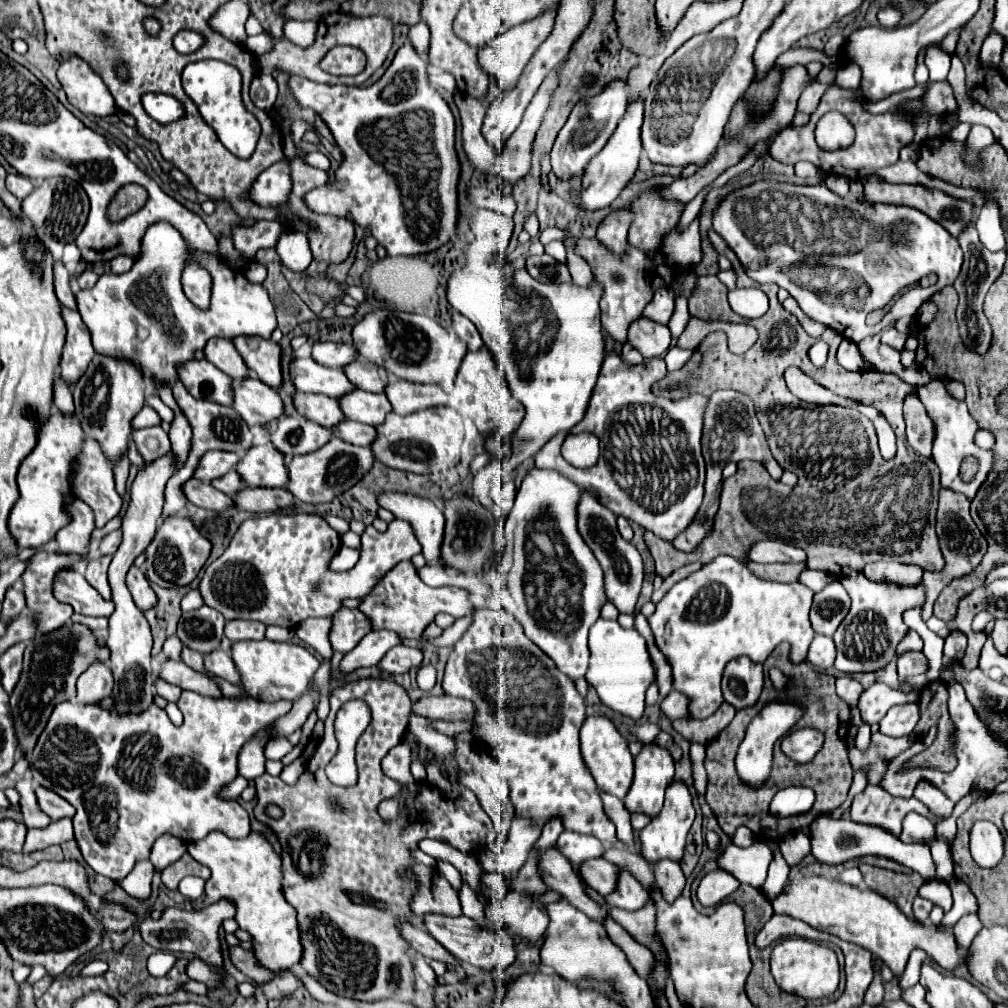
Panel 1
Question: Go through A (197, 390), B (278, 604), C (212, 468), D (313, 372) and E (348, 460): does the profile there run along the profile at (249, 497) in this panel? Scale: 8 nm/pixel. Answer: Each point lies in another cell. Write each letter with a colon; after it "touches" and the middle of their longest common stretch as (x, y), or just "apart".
A: apart
B: touches (266, 513)
C: apart
D: apart
E: touches (291, 493)

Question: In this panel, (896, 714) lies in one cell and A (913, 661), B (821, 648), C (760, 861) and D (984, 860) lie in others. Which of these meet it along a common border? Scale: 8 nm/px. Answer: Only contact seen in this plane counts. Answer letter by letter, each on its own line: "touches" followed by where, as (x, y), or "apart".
A: apart
B: apart
C: apart
D: apart

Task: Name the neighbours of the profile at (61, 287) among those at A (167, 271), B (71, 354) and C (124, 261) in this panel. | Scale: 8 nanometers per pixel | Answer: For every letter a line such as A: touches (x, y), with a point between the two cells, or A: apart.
A: touches (75, 299)
B: touches (68, 307)
C: apart

